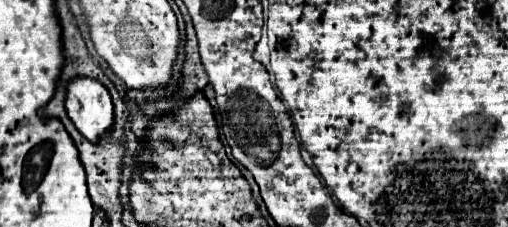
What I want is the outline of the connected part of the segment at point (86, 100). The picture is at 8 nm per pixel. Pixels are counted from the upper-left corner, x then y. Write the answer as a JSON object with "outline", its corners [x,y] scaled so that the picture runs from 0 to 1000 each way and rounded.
{"outline":[[[146,348],[134,374],[130,489],[150,568],[181,630],[193,630],[205,586],[220,577],[224,463],[217,410],[185,348]]]}

